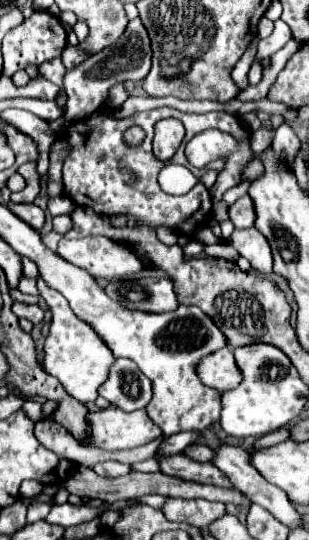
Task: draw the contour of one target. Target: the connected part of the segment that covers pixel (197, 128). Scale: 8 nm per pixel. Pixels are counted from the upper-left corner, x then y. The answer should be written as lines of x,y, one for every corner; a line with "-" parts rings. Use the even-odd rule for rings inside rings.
164,107
164,109
154,109
148,113
136,113
136,115
124,117
124,119
118,119
110,113
98,115
98,111
96,111
96,113
88,115
86,119
72,123
66,129
66,133
62,133
62,139
70,145
70,153
64,159
64,169
62,169
64,193
76,205
84,205
84,207
92,205
92,209
100,215
128,215
130,213
130,215
136,215
138,221
142,221
142,223
148,223
154,227
168,225
172,231
194,239
196,229
204,227
210,219
212,197
210,197
208,189
202,185
202,181
198,181
186,195
166,195
160,189
156,177
158,177
160,169
168,163
178,163
178,165
184,165
194,171
194,167
186,161
184,147
194,135
198,135
206,129
226,131
232,137
236,137
236,141
244,141
250,137
250,131
242,123
242,119
238,119
230,113
224,113
224,111
188,115
188,113
-
164,117
174,117
178,121
182,121
186,127
186,137
184,137
178,153
170,161
158,161
152,153
154,123
-
132,125
142,127
146,133
144,141
138,147
128,147
124,143
124,131

